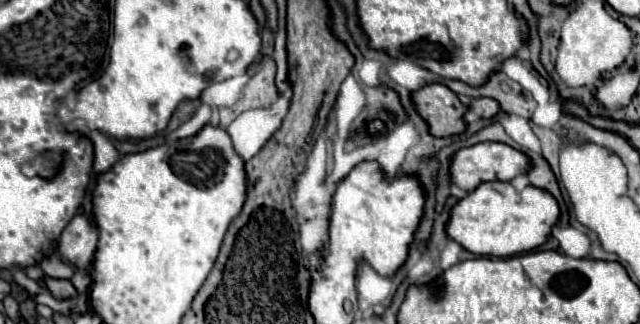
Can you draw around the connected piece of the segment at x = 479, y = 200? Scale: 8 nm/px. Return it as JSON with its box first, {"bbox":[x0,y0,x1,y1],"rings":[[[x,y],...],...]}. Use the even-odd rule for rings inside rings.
{"bbox":[447,180,559,256],"rings":[[[493,180],[483,182],[483,186],[473,190],[451,210],[447,232],[455,242],[473,254],[513,256],[545,244],[553,226],[559,222],[559,214],[559,204],[547,190],[531,184],[517,190],[511,182]]]}

